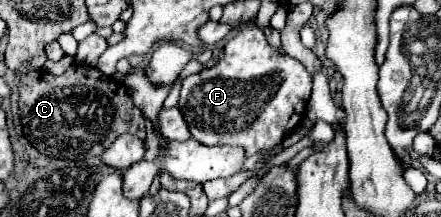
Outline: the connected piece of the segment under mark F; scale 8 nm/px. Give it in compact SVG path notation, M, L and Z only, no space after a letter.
M258 27L234 33L224 51L226 57L214 67L182 79L178 109L190 127L190 135L202 145L242 147L246 157L270 151L304 121L312 77L300 61L274 51Z

